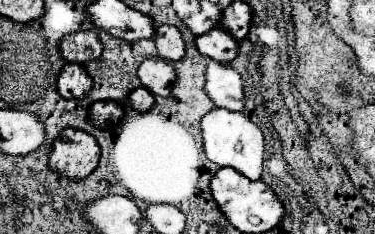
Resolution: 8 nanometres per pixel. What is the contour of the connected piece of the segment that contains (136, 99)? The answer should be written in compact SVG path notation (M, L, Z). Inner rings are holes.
M135 89L135 91L131 91L131 95L127 97L127 103L129 103L129 107L133 107L135 111L147 111L147 109L151 109L151 105L153 105L153 97L151 97L151 93L147 93L145 89Z

